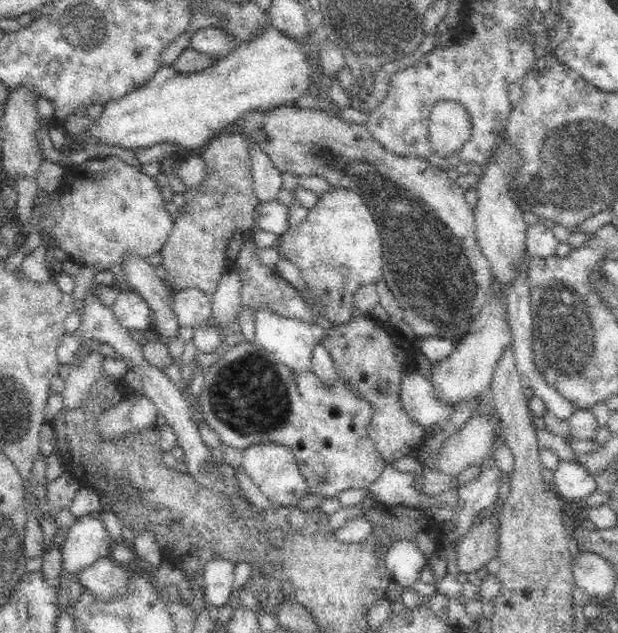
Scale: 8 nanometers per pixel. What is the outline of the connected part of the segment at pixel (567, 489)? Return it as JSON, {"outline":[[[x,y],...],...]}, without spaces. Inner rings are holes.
{"outline":[[[559,461],[554,471],[553,487],[564,497],[565,504],[571,509],[576,509],[576,504],[589,492],[595,490],[593,475],[579,467],[574,461]]]}

